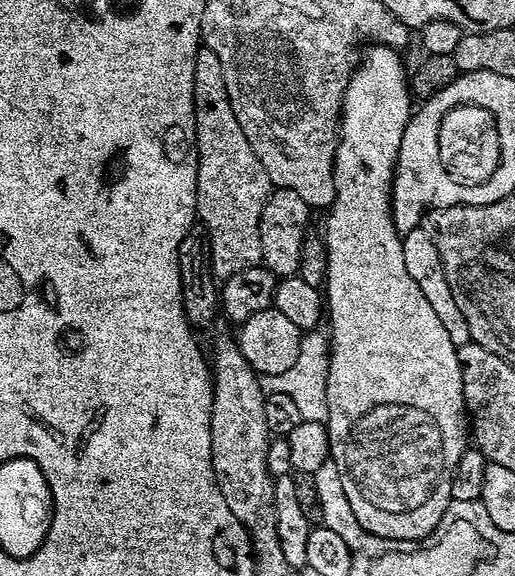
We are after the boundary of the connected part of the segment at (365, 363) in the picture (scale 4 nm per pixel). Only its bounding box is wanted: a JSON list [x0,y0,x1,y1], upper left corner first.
[325,43,469,543]

